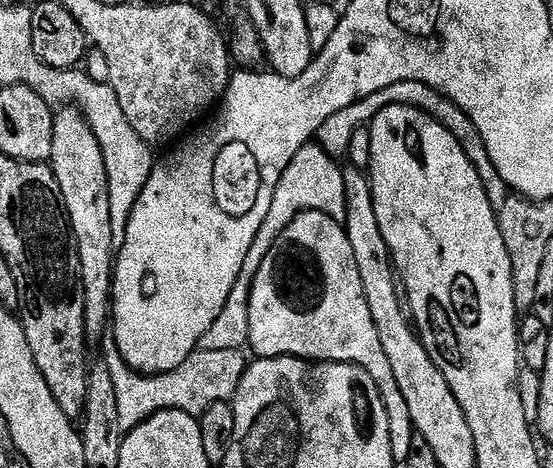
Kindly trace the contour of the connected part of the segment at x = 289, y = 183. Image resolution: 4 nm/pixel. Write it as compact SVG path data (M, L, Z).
M416 81L393 83L393 87L385 87L365 99L354 101L349 107L337 111L337 115L329 115L329 119L321 123L317 143L301 147L301 151L293 155L293 163L285 167L285 175L281 175L281 183L277 183L277 191L269 207L269 215L265 215L265 223L261 223L261 229L257 231L257 239L253 239L249 247L249 255L245 255L241 275L237 275L237 283L233 283L233 291L229 291L229 299L225 299L225 307L221 307L221 315L217 315L209 331L201 335L199 349L202 351L192 353L188 361L181 363L181 367L173 371L148 375L138 373L135 369L128 367L125 359L121 359L121 355L117 353L117 343L114 339L102 342L104 351L109 353L106 354L105 360L108 363L109 375L113 375L113 387L117 391L117 415L120 430L135 429L145 419L149 419L154 413L159 413L163 409L180 409L186 413L198 415L204 413L209 407L213 407L213 403L231 401L234 398L235 392L239 390L243 373L249 364L248 358L243 358L235 349L244 348L249 339L251 278L257 275L261 267L261 259L269 255L269 247L273 247L277 235L293 221L298 213L321 211L336 219L343 218L345 215L343 169L323 149L346 151L355 132L368 128L371 120L390 105L408 105L437 119L437 123L441 123L441 127L445 127L445 131L449 131L453 139L461 143L465 155L469 155L469 163L473 163L473 167L477 169L477 175L481 175L481 183L485 185L485 195L489 197L489 203L497 211L505 207L505 199L509 195L509 190L505 179L497 175L497 167L493 167L493 159L489 159L489 151L485 151L485 143L481 140L481 134L477 132L477 123L473 123L473 119L469 119L469 115L465 115L465 111L461 111L457 103L433 91L433 87L425 87L425 83Z

